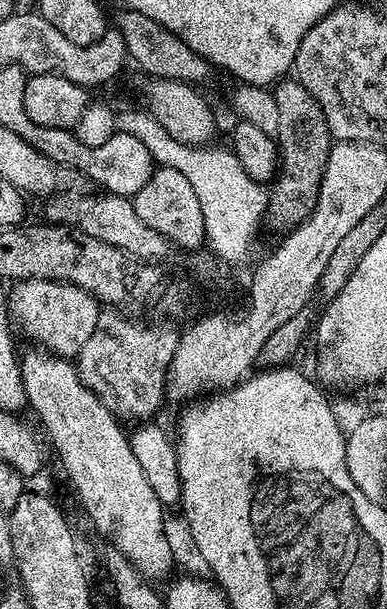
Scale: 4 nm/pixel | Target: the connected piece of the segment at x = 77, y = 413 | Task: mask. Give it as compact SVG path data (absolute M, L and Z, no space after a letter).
M32 350L20 356L20 373L26 390L28 408L40 419L39 427L44 427L43 435L47 443L56 447L56 456L64 467L70 483L76 487L76 496L84 507L92 524L104 536L109 536L111 547L114 547L136 567L140 575L149 581L156 582L172 568L172 544L164 533L165 505L150 490L150 482L146 482L146 474L142 474L142 466L138 466L138 458L134 458L134 450L128 445L128 432L121 421L112 415L106 406L80 380L75 363L71 359L57 356L47 350Z

